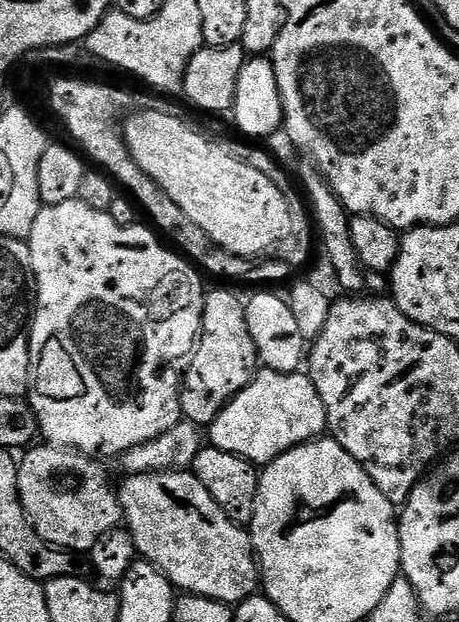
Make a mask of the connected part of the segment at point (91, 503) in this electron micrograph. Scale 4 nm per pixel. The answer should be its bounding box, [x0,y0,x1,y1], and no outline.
[17,444,124,552]

